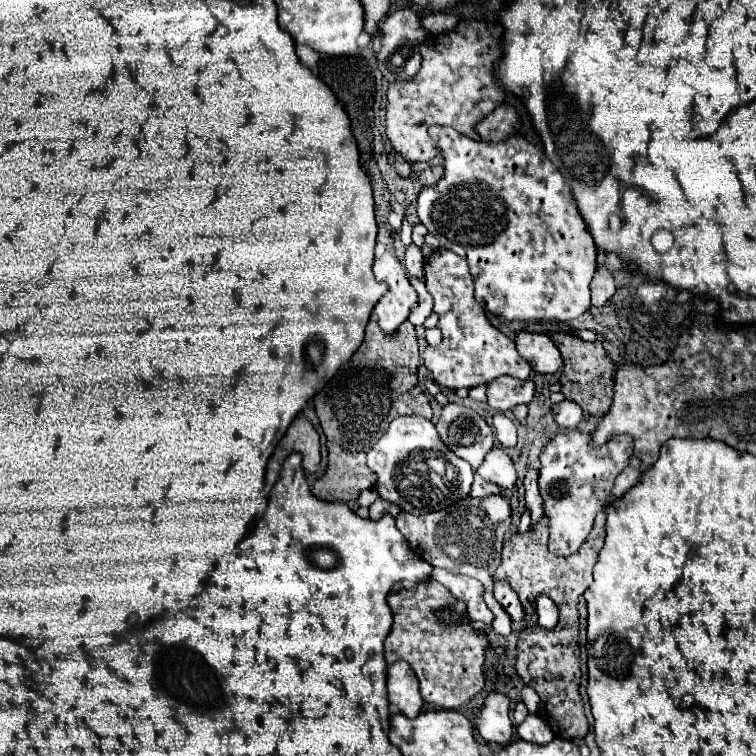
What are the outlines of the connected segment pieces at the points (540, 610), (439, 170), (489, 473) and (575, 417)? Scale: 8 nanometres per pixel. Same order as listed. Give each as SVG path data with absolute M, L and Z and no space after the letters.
M538 595L536 597L536 613L538 613L538 625L544 629L552 629L558 623L558 609L556 603L552 599L548 599L546 595Z
M438 157L438 159L430 161L430 163L418 173L418 181L420 181L422 185L434 185L434 183L438 183L438 179L442 177L442 173L444 173L444 167L442 167L442 159Z
M494 447L484 463L480 465L478 473L482 475L484 481L490 481L490 483L496 483L500 485L502 489L512 489L518 481L518 473L516 473L516 467L514 467L514 461L510 459L510 455L500 449L500 447Z
M570 399L552 405L552 413L554 413L554 421L564 429L576 429L578 423L582 421L582 409L576 407L576 403Z

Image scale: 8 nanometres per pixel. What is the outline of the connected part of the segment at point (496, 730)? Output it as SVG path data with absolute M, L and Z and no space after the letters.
M498 691L488 693L476 717L476 729L484 741L508 745L512 739L510 697Z

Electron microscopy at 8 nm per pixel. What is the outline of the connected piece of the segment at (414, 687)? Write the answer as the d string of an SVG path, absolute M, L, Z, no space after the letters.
M406 661L388 665L388 699L406 717L416 717L422 711L424 699L418 691L418 679Z

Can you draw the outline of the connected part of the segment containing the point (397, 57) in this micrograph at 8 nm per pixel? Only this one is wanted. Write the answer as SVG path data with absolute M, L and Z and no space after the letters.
M396 9L380 25L380 45L376 49L376 61L378 61L378 69L382 71L384 79L390 83L412 81L416 71L420 69L420 51L414 47L418 47L420 41L424 41L428 33L420 27L418 21L420 21L420 15L416 11Z

